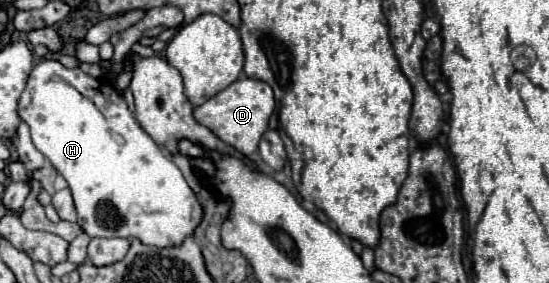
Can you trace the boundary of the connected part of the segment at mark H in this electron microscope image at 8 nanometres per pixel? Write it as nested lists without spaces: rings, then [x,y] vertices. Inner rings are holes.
[[[41,59],[19,99],[19,117],[29,125],[33,145],[65,177],[73,193],[79,225],[89,237],[135,237],[145,245],[173,247],[193,235],[203,209],[177,165],[141,129],[125,99],[107,79],[85,75],[79,67],[65,69],[57,61]]]

